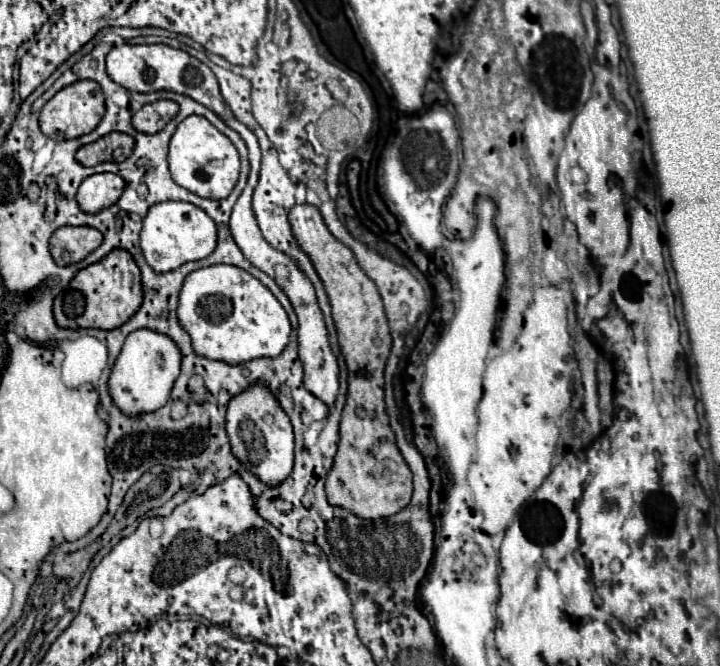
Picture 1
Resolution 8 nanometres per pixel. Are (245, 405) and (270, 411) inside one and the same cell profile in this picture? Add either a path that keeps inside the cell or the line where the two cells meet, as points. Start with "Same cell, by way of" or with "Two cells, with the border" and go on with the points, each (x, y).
Same cell, by way of (259, 404)

